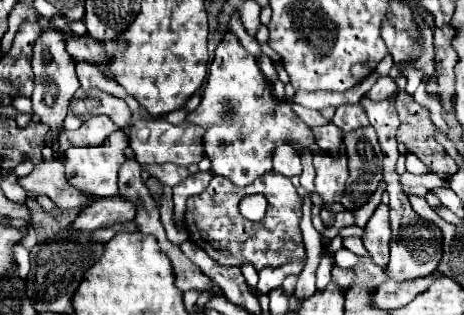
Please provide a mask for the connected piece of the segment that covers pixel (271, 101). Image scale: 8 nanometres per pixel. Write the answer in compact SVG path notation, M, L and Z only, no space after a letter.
M225 33L223 41L217 45L201 103L187 115L187 121L205 129L205 155L211 159L211 171L215 175L245 187L271 171L271 155L277 145L301 145L301 185L307 191L315 191L313 153L307 149L309 145L315 145L311 127L293 113L289 101L281 101L273 95L273 87L263 75L257 59L241 45L235 33Z

